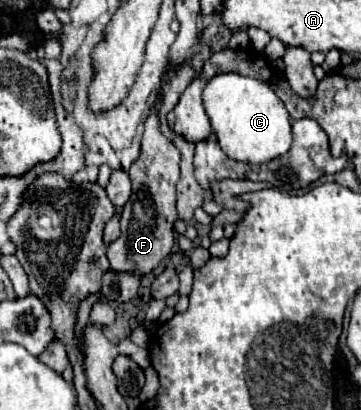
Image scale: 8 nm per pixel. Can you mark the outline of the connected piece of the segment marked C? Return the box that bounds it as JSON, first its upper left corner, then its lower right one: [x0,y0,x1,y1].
[203,73,293,163]

